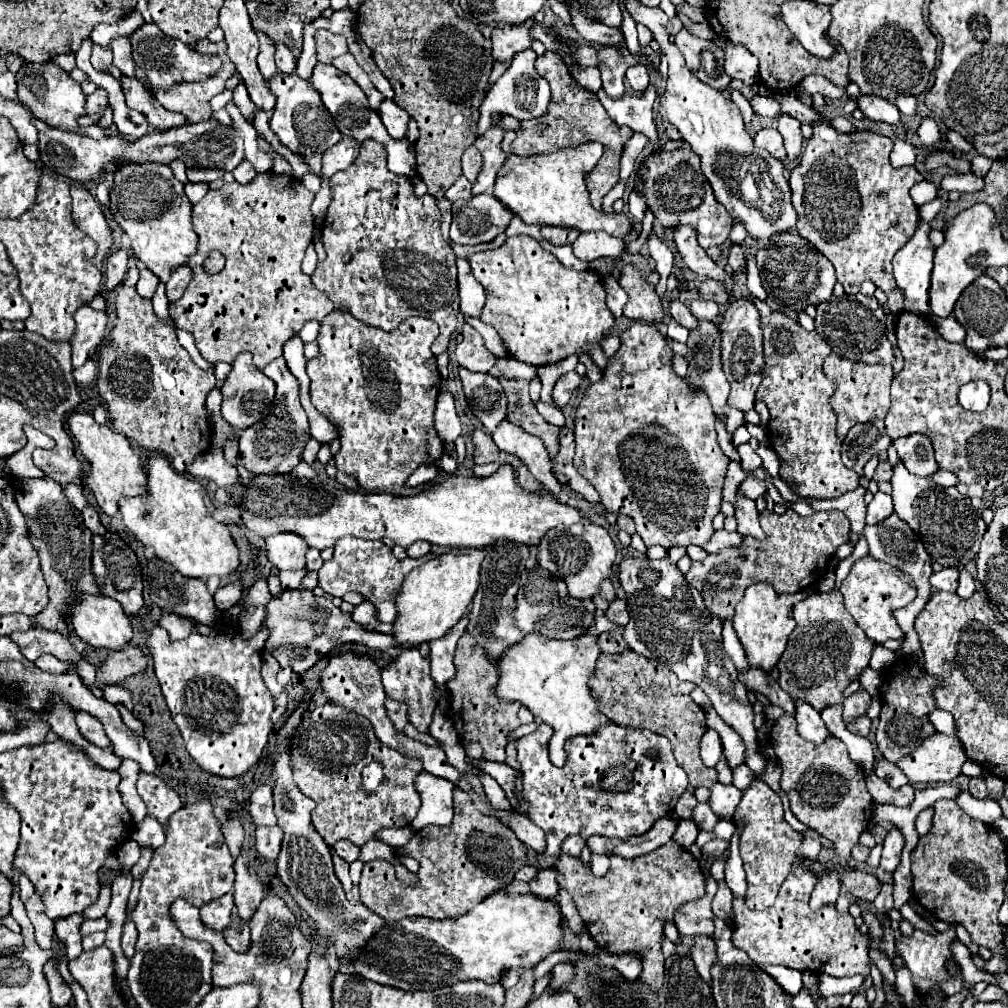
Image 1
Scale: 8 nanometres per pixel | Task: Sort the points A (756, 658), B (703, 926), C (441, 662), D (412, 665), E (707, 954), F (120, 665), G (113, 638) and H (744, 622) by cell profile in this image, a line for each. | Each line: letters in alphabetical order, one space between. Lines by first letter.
A H
B
C
D
E
F
G

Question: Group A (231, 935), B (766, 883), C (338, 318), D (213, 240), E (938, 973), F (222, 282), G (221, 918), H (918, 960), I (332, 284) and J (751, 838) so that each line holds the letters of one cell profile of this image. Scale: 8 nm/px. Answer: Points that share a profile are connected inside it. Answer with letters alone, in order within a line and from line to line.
A
B J
C
D F
E H
G
I

